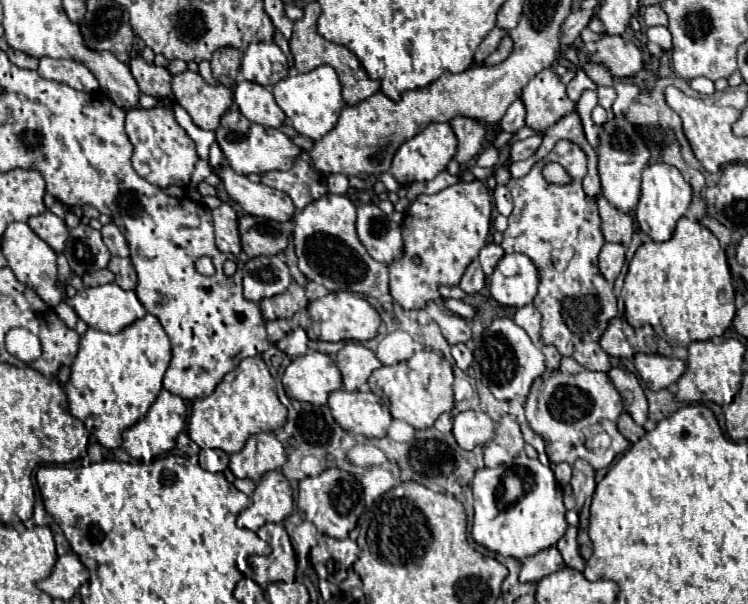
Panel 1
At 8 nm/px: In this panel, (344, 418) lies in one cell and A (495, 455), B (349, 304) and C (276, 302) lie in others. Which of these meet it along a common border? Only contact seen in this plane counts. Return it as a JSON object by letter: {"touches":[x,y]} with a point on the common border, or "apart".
{"A":"apart","B":"apart","C":"apart"}

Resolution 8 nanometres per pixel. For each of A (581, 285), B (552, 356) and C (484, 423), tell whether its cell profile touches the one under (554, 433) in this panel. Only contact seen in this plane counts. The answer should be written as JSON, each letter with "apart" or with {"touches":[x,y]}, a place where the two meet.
{"A":{"touches":[584,366]},"B":{"touches":[558,368]},"C":"apart"}

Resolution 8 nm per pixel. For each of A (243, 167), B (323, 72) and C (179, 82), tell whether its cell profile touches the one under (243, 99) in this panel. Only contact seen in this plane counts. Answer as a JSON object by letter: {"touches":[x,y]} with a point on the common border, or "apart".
{"A":{"touches":[253,122]},"B":{"touches":[277,104]},"C":{"touches":[232,96]}}

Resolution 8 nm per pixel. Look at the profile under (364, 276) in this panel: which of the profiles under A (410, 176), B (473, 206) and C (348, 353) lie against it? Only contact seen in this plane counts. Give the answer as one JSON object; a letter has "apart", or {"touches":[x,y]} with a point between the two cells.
{"A":"apart","B":{"touches":[388,279]},"C":"apart"}

